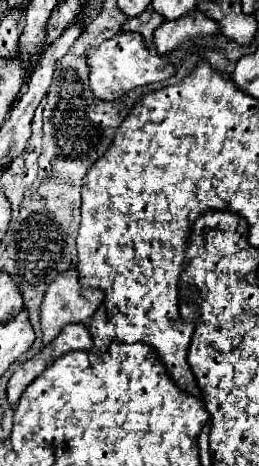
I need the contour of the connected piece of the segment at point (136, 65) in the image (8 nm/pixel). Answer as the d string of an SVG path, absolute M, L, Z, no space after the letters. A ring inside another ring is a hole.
M118 32L118 36L102 42L98 48L90 48L86 52L86 64L90 68L90 88L100 100L122 98L136 86L160 82L176 74L172 62L166 56L152 54L142 44L142 36L138 36L136 32Z

